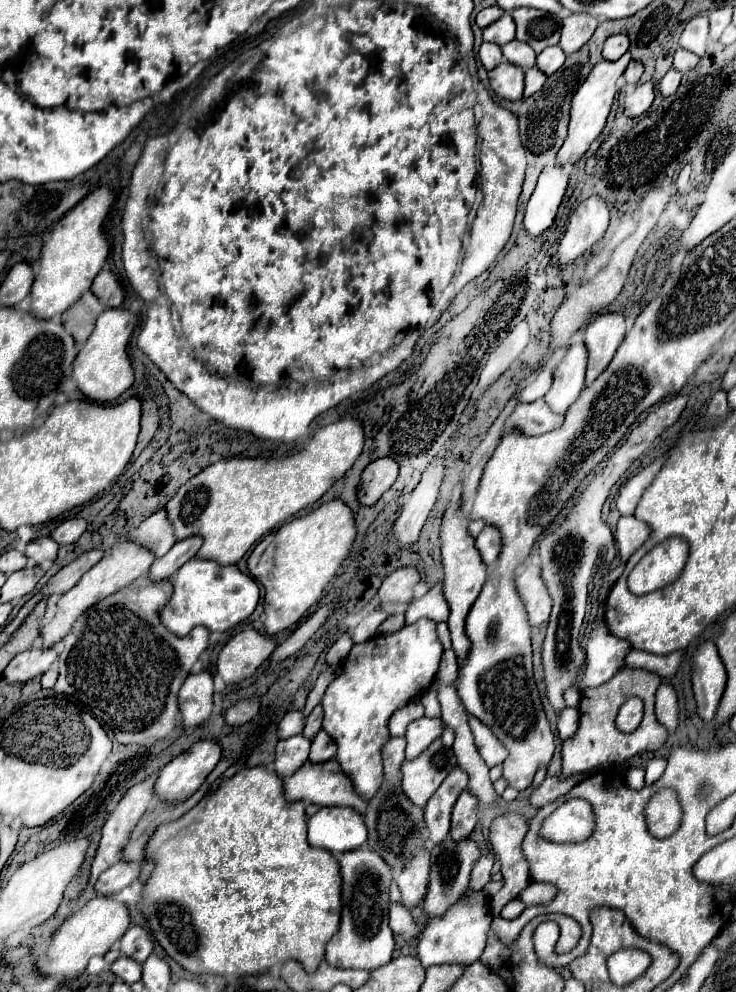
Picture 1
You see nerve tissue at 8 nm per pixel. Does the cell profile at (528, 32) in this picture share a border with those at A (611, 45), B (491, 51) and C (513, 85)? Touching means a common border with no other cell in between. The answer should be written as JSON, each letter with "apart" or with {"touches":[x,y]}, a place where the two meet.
{"A":"apart","B":"apart","C":"apart"}

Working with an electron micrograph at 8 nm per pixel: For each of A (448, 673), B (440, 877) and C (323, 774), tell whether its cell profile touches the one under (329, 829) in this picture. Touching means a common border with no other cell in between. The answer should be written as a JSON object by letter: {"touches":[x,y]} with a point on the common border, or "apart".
{"A":"apart","B":"apart","C":{"touches":[344,806]}}

